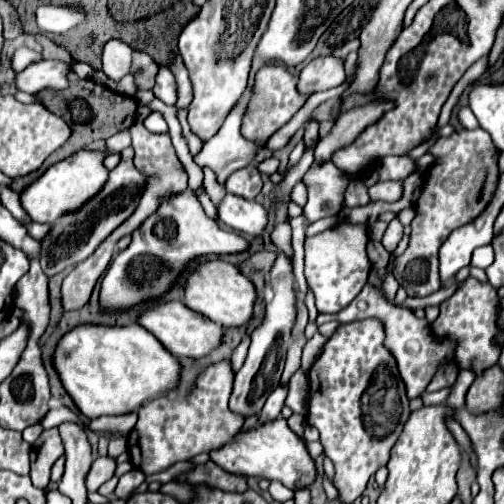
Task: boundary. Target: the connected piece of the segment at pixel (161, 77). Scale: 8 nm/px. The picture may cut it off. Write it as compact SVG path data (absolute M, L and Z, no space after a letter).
M159 65L159 71L157 71L157 77L155 77L153 93L155 93L157 99L161 99L161 101L167 103L167 105L173 105L175 99L177 99L175 79L173 79L171 71L169 71L165 65Z

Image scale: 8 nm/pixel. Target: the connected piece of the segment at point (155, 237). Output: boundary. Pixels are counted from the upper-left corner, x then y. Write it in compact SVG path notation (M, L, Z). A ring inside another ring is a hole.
M191 189L163 197L157 211L147 217L143 225L133 233L131 245L117 255L107 275L103 277L101 307L107 311L117 311L121 307L157 299L171 287L173 281L177 281L187 271L189 261L207 255L247 251L249 241L251 239L247 237L221 229L213 219L209 219Z

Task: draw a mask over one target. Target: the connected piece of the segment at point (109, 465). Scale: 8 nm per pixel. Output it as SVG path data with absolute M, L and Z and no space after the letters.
M97 457L91 465L91 471L87 475L87 489L89 493L97 491L107 479L111 479L115 473L115 459L113 457Z

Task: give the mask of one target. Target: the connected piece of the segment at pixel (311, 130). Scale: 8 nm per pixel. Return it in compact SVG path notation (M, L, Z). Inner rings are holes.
M311 119L305 127L305 147L315 147L319 139L319 121Z

